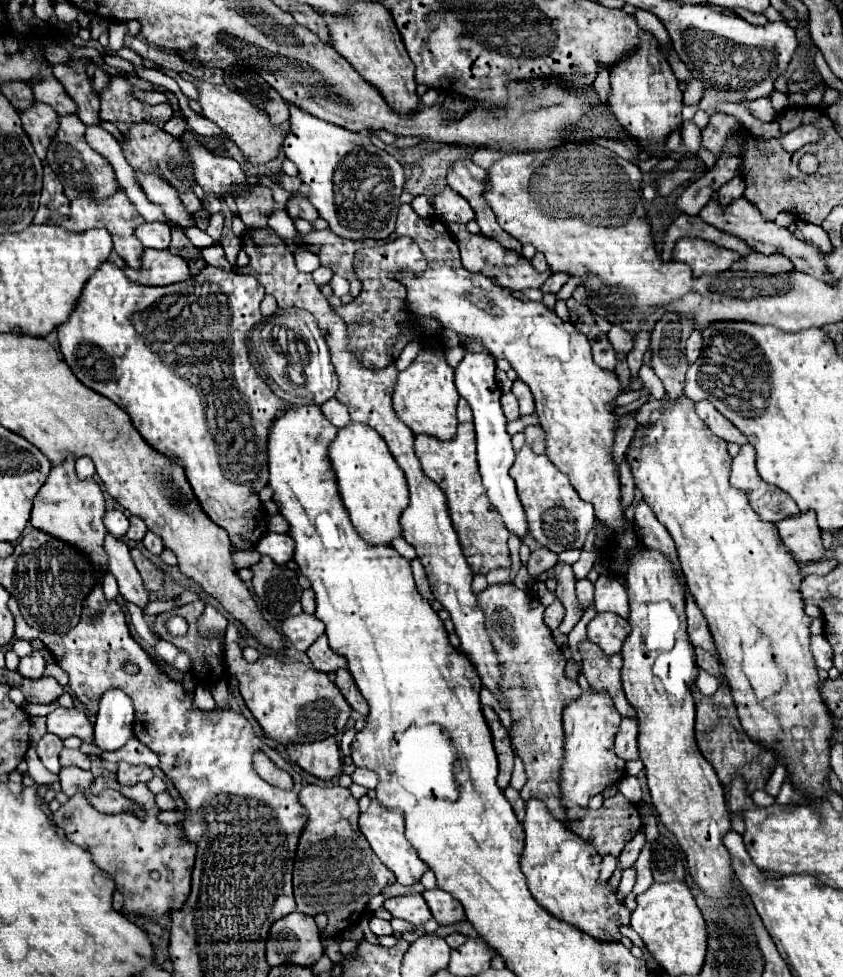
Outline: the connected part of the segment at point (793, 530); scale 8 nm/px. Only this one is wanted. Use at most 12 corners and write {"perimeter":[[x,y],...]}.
{"perimeter":[[806,512],[776,524],[798,562],[826,556],[816,514]]}

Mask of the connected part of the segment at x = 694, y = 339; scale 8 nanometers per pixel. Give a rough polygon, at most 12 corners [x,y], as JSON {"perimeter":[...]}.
{"perimeter":[[694,330],[686,342],[688,362],[696,362],[702,350],[702,334]]}

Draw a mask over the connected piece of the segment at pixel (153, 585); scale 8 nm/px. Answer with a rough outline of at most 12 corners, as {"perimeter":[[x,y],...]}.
{"perimeter":[[132,550],[144,586],[158,592],[164,574],[142,552]]}

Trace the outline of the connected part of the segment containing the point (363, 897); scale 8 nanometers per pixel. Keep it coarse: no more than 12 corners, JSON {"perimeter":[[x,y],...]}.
{"perimeter":[[304,786],[298,912],[328,938],[356,926],[396,876],[342,786]]}

